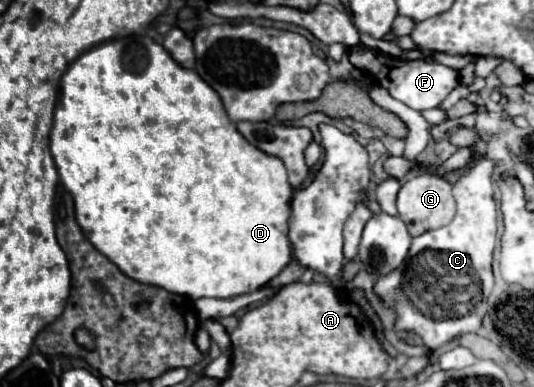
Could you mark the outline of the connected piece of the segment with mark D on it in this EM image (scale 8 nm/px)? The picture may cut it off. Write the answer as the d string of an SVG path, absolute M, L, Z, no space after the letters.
M130 36L130 38L120 38L120 40L110 40L110 42L104 42L84 54L80 54L70 66L68 70L64 72L64 76L60 78L60 92L58 92L58 102L56 102L56 110L54 110L54 124L52 124L52 130L50 130L50 154L54 158L54 164L56 164L56 170L60 174L60 180L64 184L64 188L72 194L74 198L75 218L82 228L82 232L86 234L86 238L108 258L112 260L126 276L138 280L138 282L144 282L144 284L152 284L152 286L160 286L168 292L174 292L174 294L182 294L182 296L190 296L192 300L196 298L202 298L202 296L208 296L208 298L232 298L232 296L238 296L238 294L248 294L248 292L254 292L258 290L260 286L264 286L268 280L272 280L274 276L278 276L278 272L292 260L292 254L290 254L290 242L288 242L288 234L286 234L286 222L290 218L290 206L288 206L288 200L292 198L292 186L288 184L288 176L286 176L286 168L284 168L284 162L280 158L274 158L274 156L268 156L268 154L262 154L262 150L258 150L256 146L250 146L250 142L246 142L246 138L242 138L242 134L236 130L236 126L230 122L230 118L226 116L226 110L222 106L222 100L218 98L218 94L190 68L182 68L160 44L156 44L150 36Z

